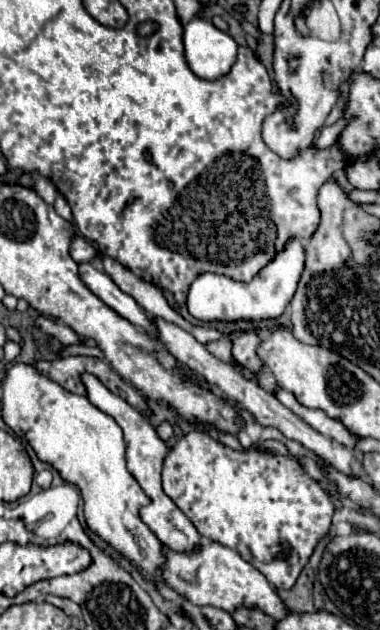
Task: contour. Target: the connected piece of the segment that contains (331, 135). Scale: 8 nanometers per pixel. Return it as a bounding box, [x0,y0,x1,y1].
[314,118,346,148]

